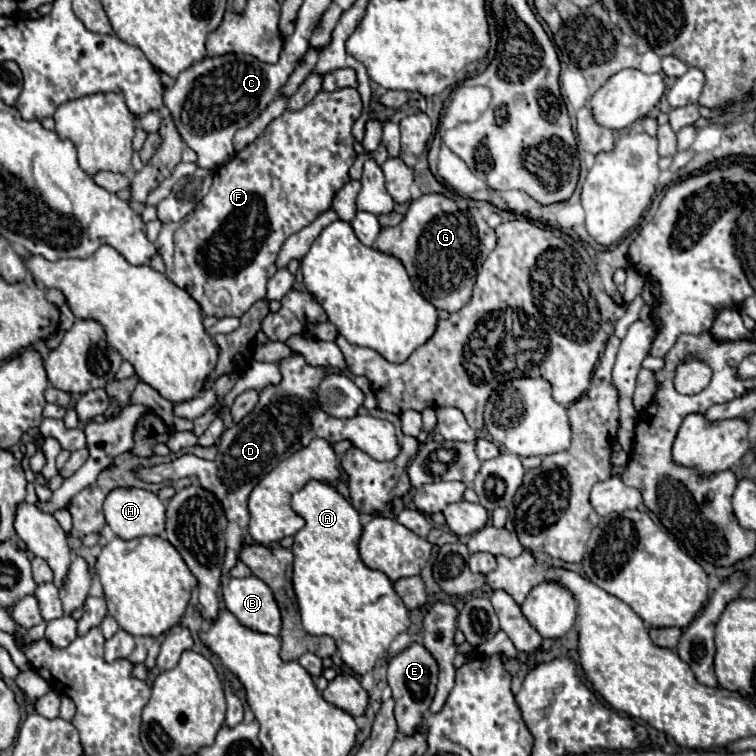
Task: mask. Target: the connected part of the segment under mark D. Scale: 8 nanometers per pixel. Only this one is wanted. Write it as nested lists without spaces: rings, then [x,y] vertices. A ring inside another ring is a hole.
[[[293,354],[277,362],[281,370],[281,384],[267,386],[259,394],[257,406],[237,424],[227,428],[219,440],[219,454],[213,462],[201,460],[193,454],[185,454],[171,464],[159,464],[147,470],[139,470],[137,476],[145,482],[163,482],[163,480],[179,480],[185,476],[199,476],[199,484],[211,490],[225,508],[227,520],[237,522],[241,528],[249,524],[249,492],[257,486],[257,482],[267,476],[281,460],[289,458],[297,450],[305,448],[313,438],[325,438],[335,444],[339,440],[351,440],[353,446],[365,450],[375,460],[393,460],[397,452],[401,452],[401,444],[397,444],[395,428],[391,422],[373,416],[353,416],[353,418],[335,418],[321,412],[317,404],[317,382],[321,382],[329,372],[323,366],[309,366],[301,354]]]

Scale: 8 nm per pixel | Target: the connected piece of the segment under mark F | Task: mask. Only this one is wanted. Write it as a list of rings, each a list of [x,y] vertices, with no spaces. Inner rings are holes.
[[[341,88],[335,92],[321,90],[305,108],[295,112],[285,110],[279,118],[269,122],[253,144],[215,170],[213,186],[201,200],[201,206],[183,222],[163,224],[157,248],[167,268],[165,274],[199,302],[205,316],[241,318],[257,300],[265,298],[265,284],[277,272],[275,260],[283,242],[331,208],[333,196],[351,180],[349,168],[357,156],[353,150],[355,140],[351,136],[351,126],[361,116],[361,110],[361,98],[355,88]]]

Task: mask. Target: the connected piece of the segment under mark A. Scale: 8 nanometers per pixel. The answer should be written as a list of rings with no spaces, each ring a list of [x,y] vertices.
[[[311,480],[293,494],[293,510],[305,518],[305,526],[293,542],[293,588],[301,622],[309,634],[333,636],[343,662],[355,674],[373,670],[397,634],[409,628],[409,610],[393,592],[393,582],[371,570],[359,558],[359,512],[329,484]]]

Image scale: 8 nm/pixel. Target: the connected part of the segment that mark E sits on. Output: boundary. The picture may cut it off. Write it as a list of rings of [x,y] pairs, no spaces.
[[[411,644],[407,650],[391,658],[389,668],[387,668],[387,682],[393,690],[393,700],[395,700],[395,718],[399,724],[399,730],[403,734],[413,734],[413,730],[421,724],[423,712],[431,706],[431,700],[435,696],[435,686],[437,686],[437,660],[425,652],[423,644]]]

